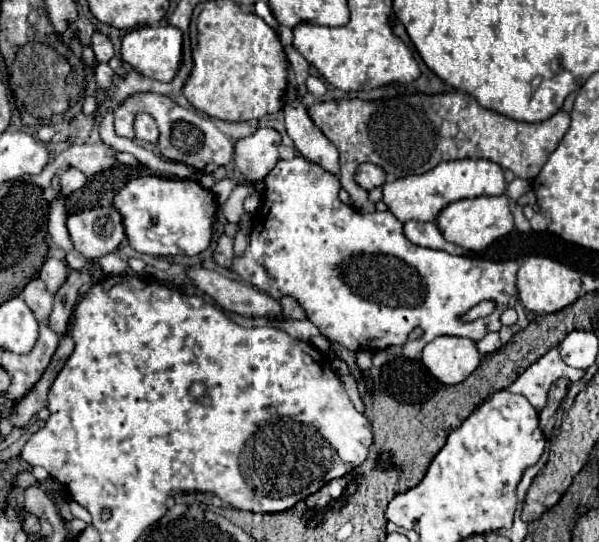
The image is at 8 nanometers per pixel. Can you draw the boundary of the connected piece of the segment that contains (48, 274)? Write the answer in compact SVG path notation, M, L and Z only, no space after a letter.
M49 257L49 259L45 261L45 265L43 265L39 277L41 277L43 283L47 285L47 291L55 295L57 289L59 289L59 287L65 283L65 279L67 279L67 265L65 265L65 261L55 259L55 257Z

